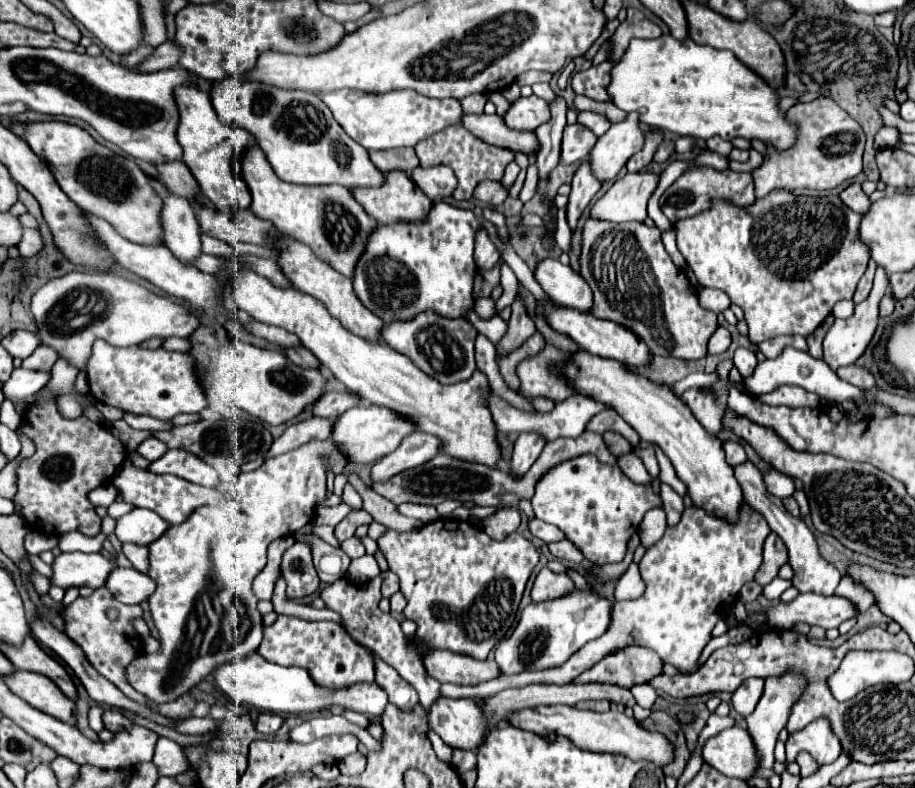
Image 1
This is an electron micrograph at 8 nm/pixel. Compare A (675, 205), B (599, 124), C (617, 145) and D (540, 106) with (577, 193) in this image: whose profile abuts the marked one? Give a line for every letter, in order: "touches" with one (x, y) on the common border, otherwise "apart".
A: apart
B: apart
C: touches (592, 172)
D: apart

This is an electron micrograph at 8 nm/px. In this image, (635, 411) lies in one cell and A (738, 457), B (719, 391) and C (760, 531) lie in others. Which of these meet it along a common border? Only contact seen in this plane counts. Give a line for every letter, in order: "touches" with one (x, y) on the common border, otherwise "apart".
A: touches (725, 456)
B: touches (696, 417)
C: touches (718, 516)

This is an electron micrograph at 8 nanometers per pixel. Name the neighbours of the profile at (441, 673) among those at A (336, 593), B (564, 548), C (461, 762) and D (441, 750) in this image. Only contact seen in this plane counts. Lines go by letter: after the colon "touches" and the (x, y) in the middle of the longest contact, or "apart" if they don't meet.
A: touches (421, 661)
B: apart
C: apart
D: apart

